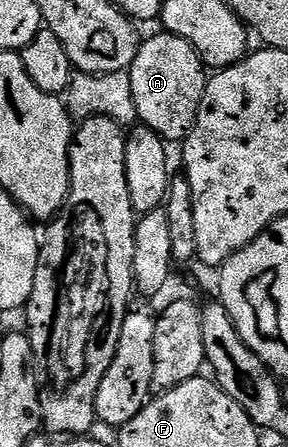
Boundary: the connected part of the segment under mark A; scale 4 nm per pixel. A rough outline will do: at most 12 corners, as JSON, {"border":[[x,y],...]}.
{"border":[[175,34],[129,68],[138,122],[167,144],[192,132],[208,81]]}

